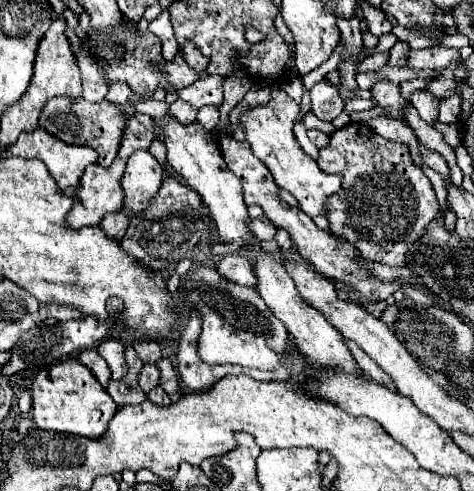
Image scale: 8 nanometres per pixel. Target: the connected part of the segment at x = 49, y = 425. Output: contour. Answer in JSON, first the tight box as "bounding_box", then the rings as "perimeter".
{"bounding_box":[30,358,118,440],"perimeter":[[[74,358],[54,364],[48,370],[42,370],[34,378],[30,390],[34,398],[32,402],[34,422],[38,428],[44,430],[70,432],[96,440],[106,432],[108,422],[118,412],[118,406],[114,404],[114,400],[110,400],[108,392],[98,384],[94,374],[86,366],[78,364],[78,360]]]}

